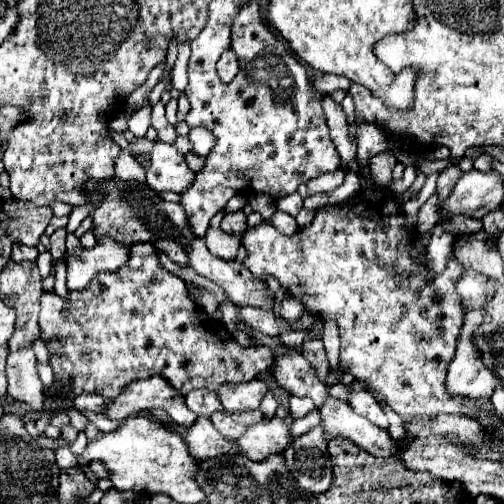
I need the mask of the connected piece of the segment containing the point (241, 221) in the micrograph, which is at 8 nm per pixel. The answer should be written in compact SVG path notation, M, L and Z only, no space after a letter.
M242 210L238 212L224 212L222 216L222 222L220 222L220 228L228 234L234 234L234 236L242 236L248 228L246 224L246 214Z

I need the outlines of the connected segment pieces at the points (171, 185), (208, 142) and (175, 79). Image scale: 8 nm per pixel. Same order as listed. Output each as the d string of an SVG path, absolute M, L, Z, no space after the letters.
M156 142L150 156L150 170L146 172L146 182L156 192L178 192L188 190L188 184L194 180L194 172L188 168L184 154L176 150L174 144Z
M192 128L192 132L190 132L188 138L190 138L196 154L200 154L200 156L208 156L210 148L216 144L212 132L208 132L206 128Z
M190 42L178 46L178 57L172 70L171 78L173 87L182 93L188 84L187 67L191 49Z

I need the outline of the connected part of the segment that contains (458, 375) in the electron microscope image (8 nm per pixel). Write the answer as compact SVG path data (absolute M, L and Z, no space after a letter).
M472 308L466 312L464 326L458 338L456 356L448 366L446 390L454 396L466 398L490 398L496 386L496 378L482 364L478 346L474 344L474 334L484 320L484 308Z

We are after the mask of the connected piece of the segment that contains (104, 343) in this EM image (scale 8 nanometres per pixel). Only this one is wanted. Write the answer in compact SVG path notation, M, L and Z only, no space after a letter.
M140 242L140 244L134 244L132 252L130 252L130 258L124 266L120 266L118 270L112 270L112 272L100 272L98 276L92 278L92 282L84 288L84 290L78 290L78 292L68 292L68 298L62 300L54 290L52 292L44 292L42 296L42 310L40 310L40 330L42 330L42 340L44 344L50 344L52 340L58 340L60 342L60 350L56 352L48 352L48 362L54 370L54 384L50 386L50 396L52 398L62 398L62 400L74 400L76 396L80 394L100 394L104 398L110 398L114 400L132 380L144 380L148 376L162 376L166 378L182 396L188 394L190 390L194 388L206 388L210 392L216 392L220 384L240 384L240 382L248 382L248 380L254 380L258 374L262 374L264 370L268 370L274 362L274 356L272 356L272 350L268 346L260 346L260 348L240 348L238 342L230 336L230 332L226 330L226 326L220 322L220 320L214 320L212 316L208 316L204 312L204 308L200 308L188 294L188 288L186 288L186 282L174 274L170 274L168 270L164 270L160 264L158 264L158 258L154 254L154 248L152 244L146 244L146 242Z

